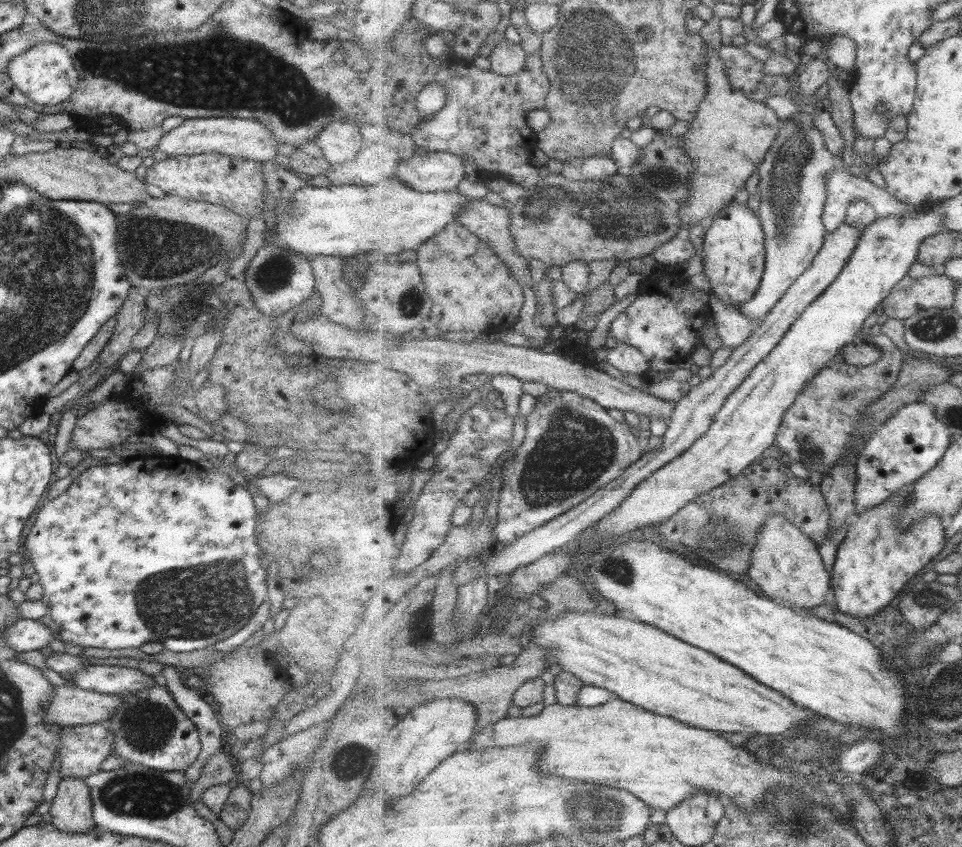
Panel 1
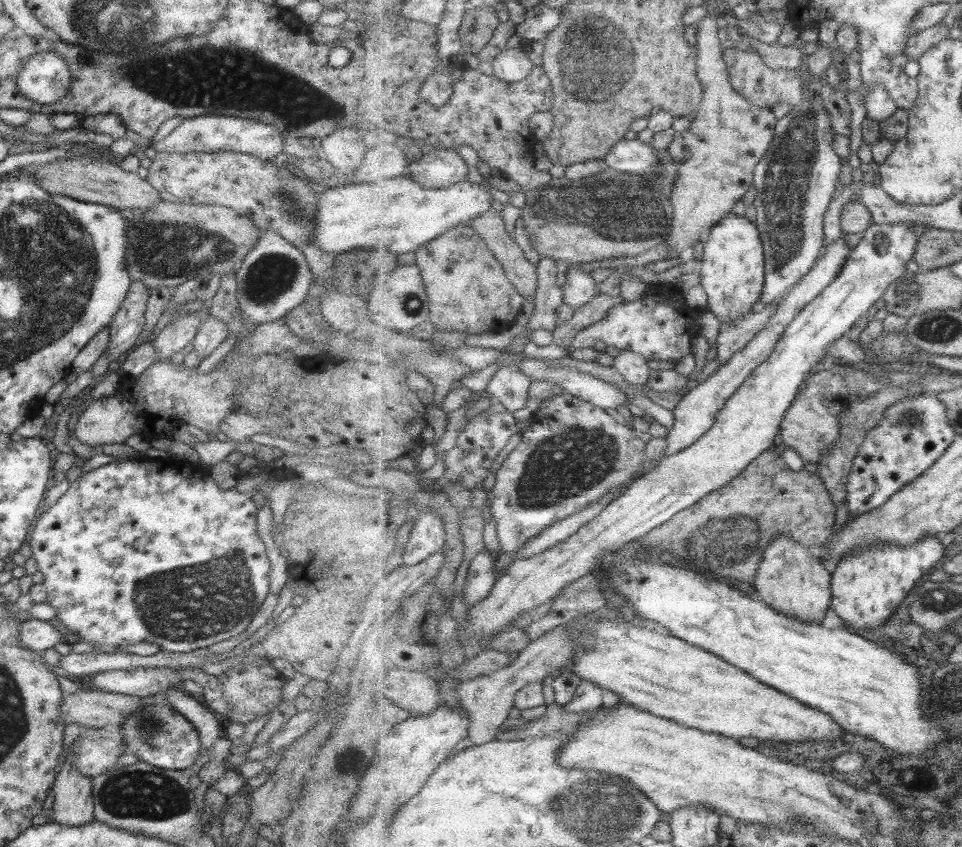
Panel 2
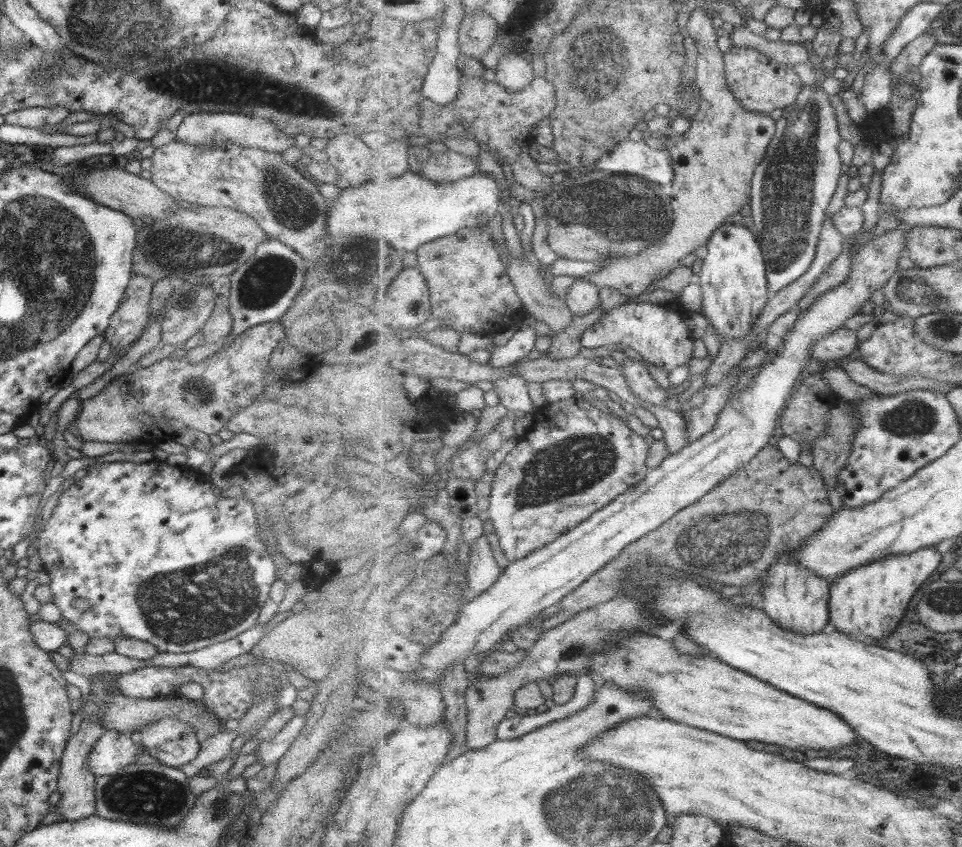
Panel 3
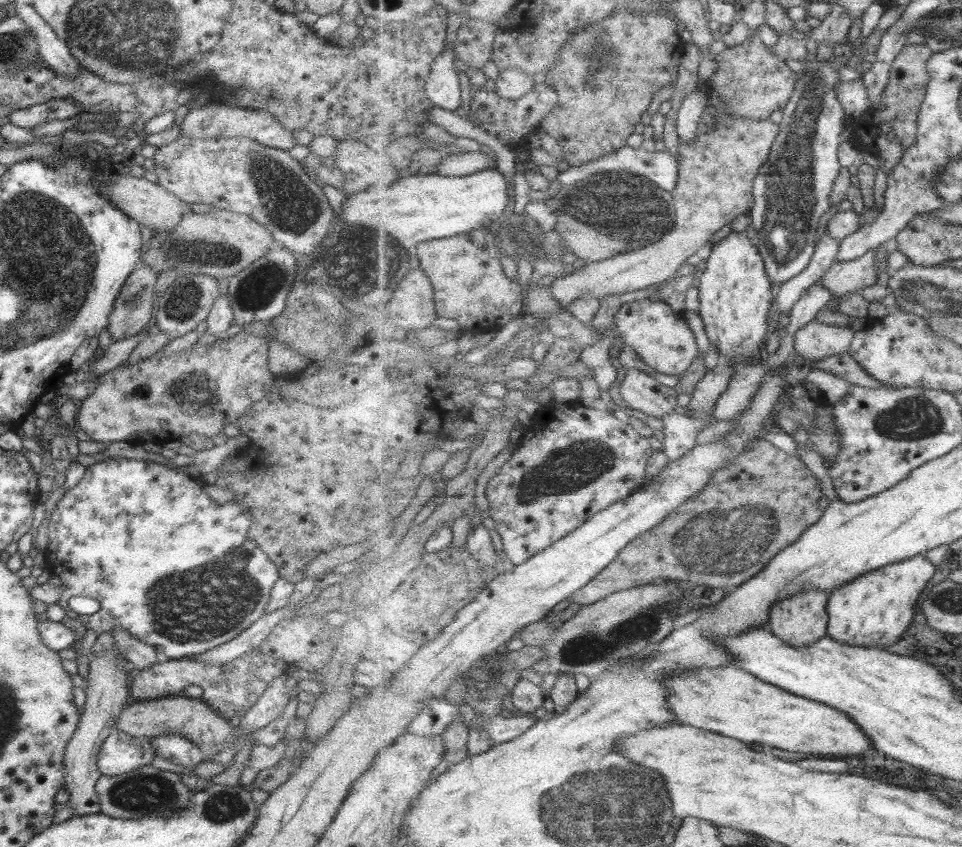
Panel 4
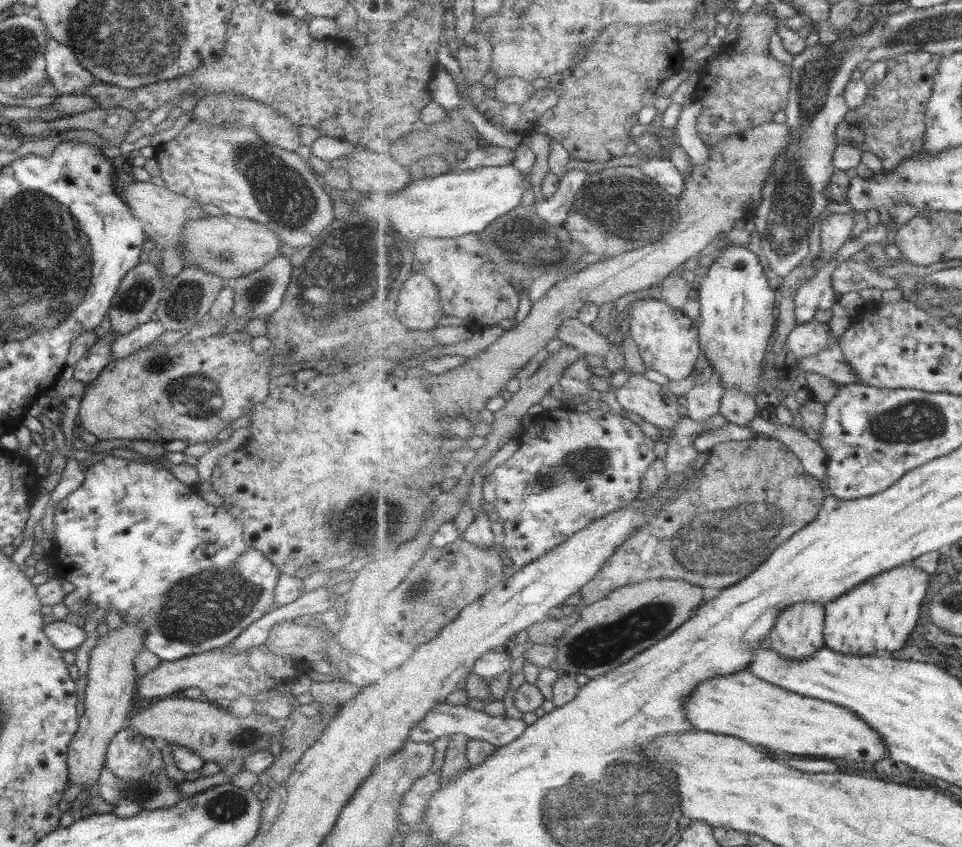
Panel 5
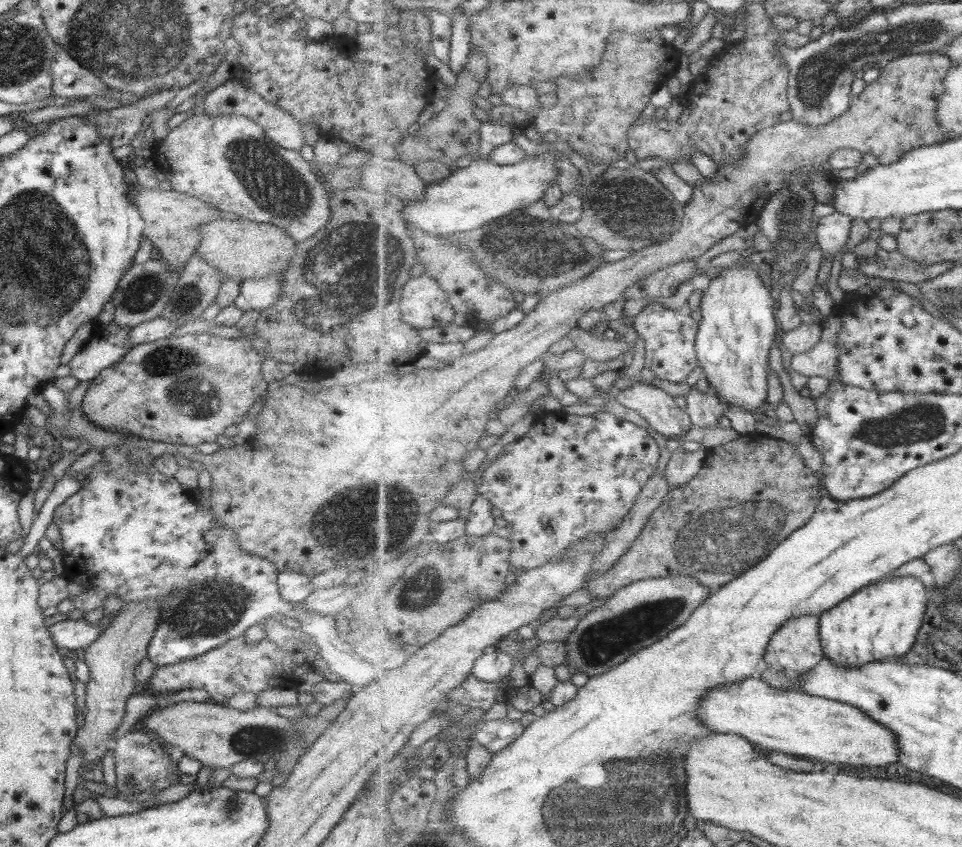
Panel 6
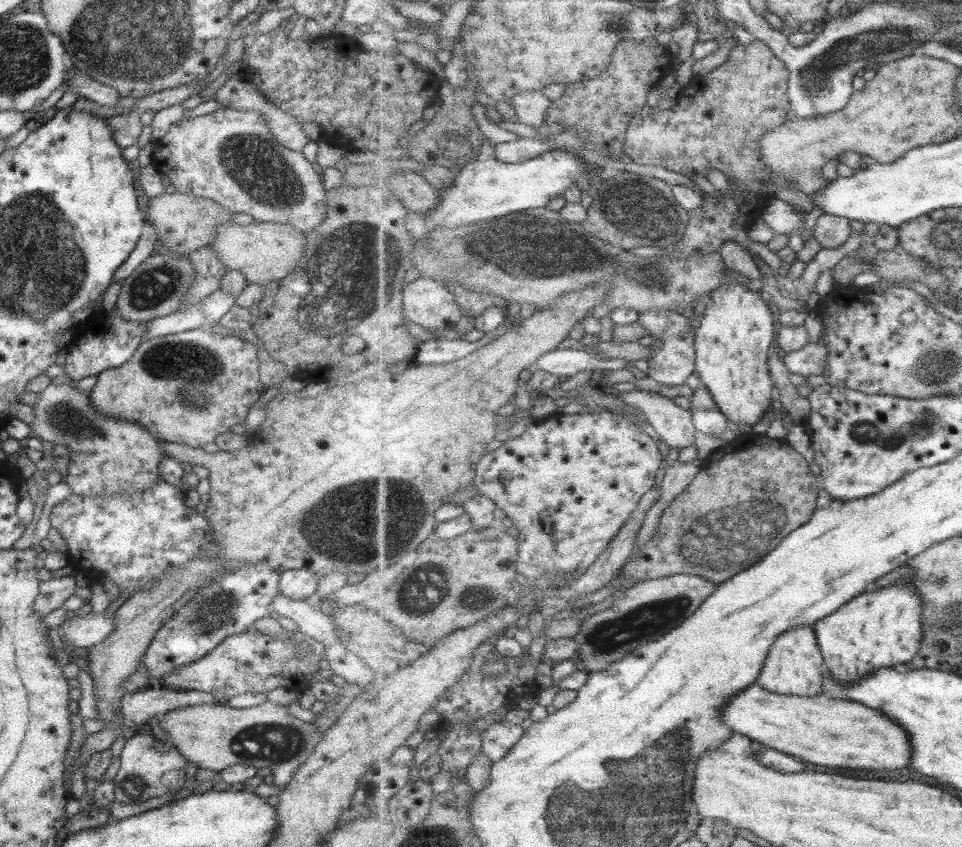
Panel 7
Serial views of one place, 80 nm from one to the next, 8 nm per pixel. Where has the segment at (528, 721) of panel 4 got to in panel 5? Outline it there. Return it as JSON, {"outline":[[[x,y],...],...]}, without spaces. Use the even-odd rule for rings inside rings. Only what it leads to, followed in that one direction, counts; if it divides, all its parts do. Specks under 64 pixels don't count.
{"outline":[[[440,702],[433,707],[431,712],[427,713],[427,716],[417,726],[413,727],[409,739],[415,742],[432,743],[437,738],[461,733],[467,734],[471,739],[480,738],[481,740],[488,740],[491,744],[501,747],[517,740],[526,731],[527,727],[528,725],[521,718],[509,718],[501,715],[490,716],[489,713],[485,714],[483,711],[471,709],[471,706],[460,707]]]}

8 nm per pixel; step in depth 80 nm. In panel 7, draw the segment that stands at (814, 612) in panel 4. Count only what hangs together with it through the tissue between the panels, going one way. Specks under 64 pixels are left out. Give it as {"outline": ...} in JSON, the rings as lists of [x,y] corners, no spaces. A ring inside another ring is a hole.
{"outline":[[[813,624],[798,626],[779,635],[765,663],[757,680],[763,688],[783,695],[819,696],[822,694],[825,664]]]}

